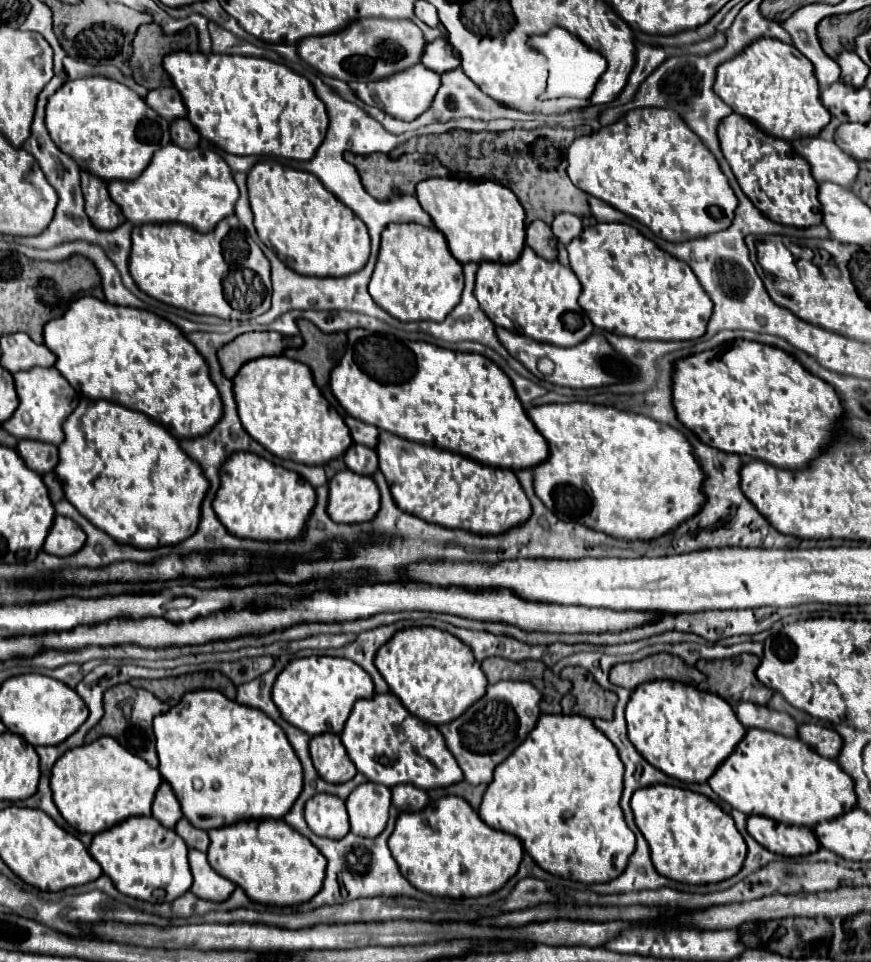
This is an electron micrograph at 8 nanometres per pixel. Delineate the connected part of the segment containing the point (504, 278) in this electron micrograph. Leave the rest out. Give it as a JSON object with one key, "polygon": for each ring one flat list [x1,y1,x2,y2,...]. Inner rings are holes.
{"polygon":[[529,247,513,263,481,263,475,283,475,297,497,327,559,347,573,347,595,329,577,303,579,293,581,283,569,267,563,267,559,261,547,261]]}

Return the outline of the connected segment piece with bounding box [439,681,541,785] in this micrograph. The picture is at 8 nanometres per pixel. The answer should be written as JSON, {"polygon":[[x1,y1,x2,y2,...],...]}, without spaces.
{"polygon":[[499,681,487,687,487,693,473,703,461,717,439,727,445,743,457,759,465,781,471,785,491,783,493,769,511,755,533,731,539,719,541,693,527,681]]}

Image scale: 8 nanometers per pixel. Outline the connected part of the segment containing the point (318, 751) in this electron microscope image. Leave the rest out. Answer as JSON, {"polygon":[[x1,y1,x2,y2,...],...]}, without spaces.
{"polygon":[[333,733,315,735,311,739,311,759,319,777,327,783,345,783,357,773,339,735]]}

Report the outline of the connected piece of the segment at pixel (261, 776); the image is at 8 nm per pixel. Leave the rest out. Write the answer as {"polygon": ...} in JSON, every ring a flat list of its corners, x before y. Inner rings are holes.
{"polygon":[[201,689,185,693,185,697,175,707,155,717,153,731,157,737,159,773,171,785,175,797,181,803,183,815,197,829,209,831,251,817,281,819,301,793,303,769,283,729,265,713,239,705,219,691]]}

